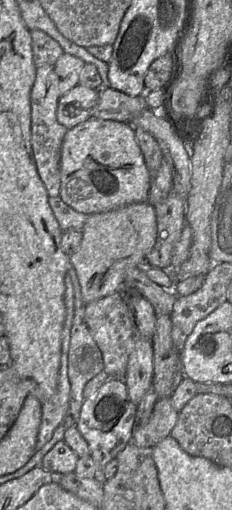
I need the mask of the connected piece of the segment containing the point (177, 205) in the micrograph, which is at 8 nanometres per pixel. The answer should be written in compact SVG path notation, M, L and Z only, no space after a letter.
M174 191L154 206L157 237L145 261L152 267L164 269L171 266L172 252L185 226L186 201Z

